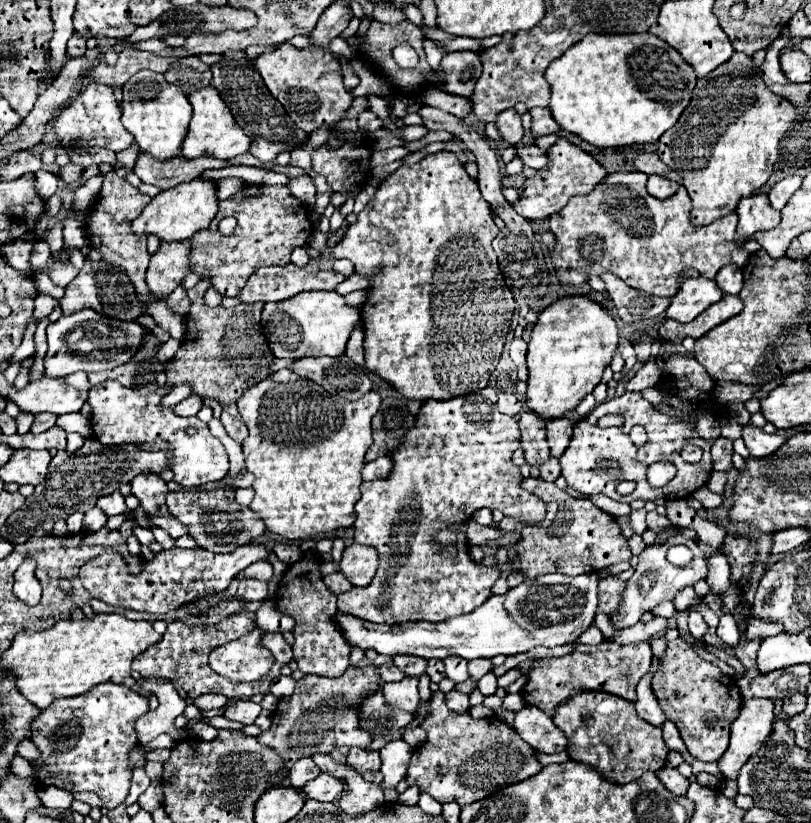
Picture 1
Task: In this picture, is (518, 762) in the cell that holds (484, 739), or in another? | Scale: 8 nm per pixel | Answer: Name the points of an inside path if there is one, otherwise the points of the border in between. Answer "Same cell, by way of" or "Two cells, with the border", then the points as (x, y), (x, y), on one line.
Same cell, by way of (504, 748)

